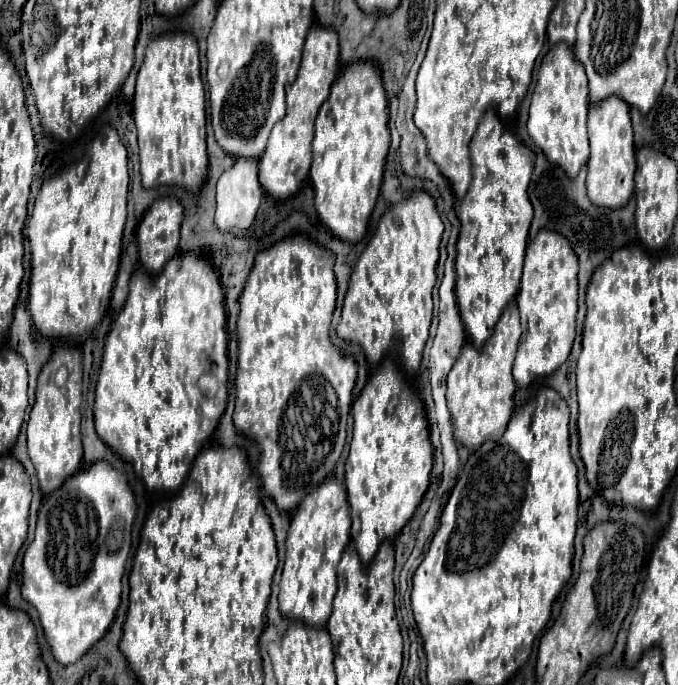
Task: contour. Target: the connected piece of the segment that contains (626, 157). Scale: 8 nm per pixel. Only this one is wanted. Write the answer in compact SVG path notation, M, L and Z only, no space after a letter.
M619 97L603 101L603 105L591 105L589 109L589 143L591 157L587 163L587 191L595 205L619 209L627 205L633 195L635 175L635 143L629 105L623 105Z

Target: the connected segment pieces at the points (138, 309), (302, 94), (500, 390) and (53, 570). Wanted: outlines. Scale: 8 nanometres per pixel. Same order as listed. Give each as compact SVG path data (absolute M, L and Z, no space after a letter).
M179 253L179 257L173 257L165 269L151 277L145 273L145 269L137 269L131 277L129 285L129 297L121 313L115 317L113 327L107 335L105 341L105 353L103 353L103 363L97 379L97 391L95 391L95 403L93 403L93 415L95 415L95 431L97 435L115 451L119 453L125 461L129 461L135 467L135 473L143 479L143 483L149 489L157 491L169 491L169 489L179 489L183 481L187 479L187 473L191 471L191 465L201 451L203 443L209 439L209 435L215 431L225 407L227 407L227 369L229 369L229 359L227 359L227 313L225 313L225 303L223 303L223 289L219 285L215 269L203 261L201 257L193 253Z
M311 27L305 39L303 59L295 81L287 87L287 113L273 127L269 135L267 149L259 159L259 183L263 189L275 199L293 197L301 183L309 173L311 163L311 137L313 137L313 123L319 113L319 107L329 97L331 85L339 73L339 43L335 29L329 27Z
M509 303L495 325L491 339L481 349L475 349L471 343L467 343L447 377L447 407L453 423L453 439L469 451L477 451L485 441L499 441L515 411L515 381L511 377L511 367L519 337L519 309L515 303Z
M105 461L69 477L61 489L43 499L35 539L23 559L21 591L39 611L51 655L61 665L81 659L115 619L135 511L125 475Z

